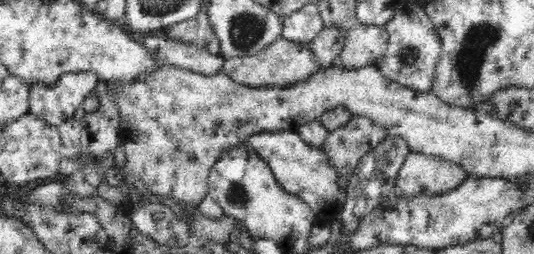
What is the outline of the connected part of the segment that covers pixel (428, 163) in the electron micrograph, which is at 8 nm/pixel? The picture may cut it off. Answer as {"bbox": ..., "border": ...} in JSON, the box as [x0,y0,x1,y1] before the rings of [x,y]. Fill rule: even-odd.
{"bbox":[394,152,470,197],"border":[[[412,152],[402,166],[394,195],[414,197],[425,193],[436,195],[458,188],[470,177],[460,164],[445,160],[444,157]]]}

